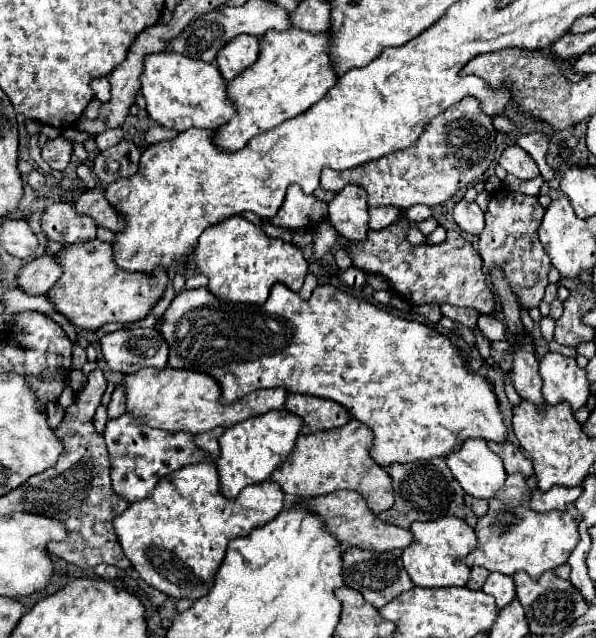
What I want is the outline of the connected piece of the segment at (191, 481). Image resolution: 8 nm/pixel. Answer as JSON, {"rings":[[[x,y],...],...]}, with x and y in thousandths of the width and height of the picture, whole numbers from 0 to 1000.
{"rings":[[[329,724],[275,746],[248,781],[221,787],[205,806],[198,806],[188,815],[188,824],[211,875],[221,878],[225,893],[245,915],[252,915],[255,922],[275,928],[292,940],[302,937],[332,940],[346,934],[349,925],[356,922],[362,897],[376,878],[383,850],[389,843],[419,837],[433,824],[450,821],[473,803],[473,796],[477,796],[477,771],[463,755],[446,752],[409,765],[396,781],[376,781],[366,768],[362,730],[356,724]]]}

